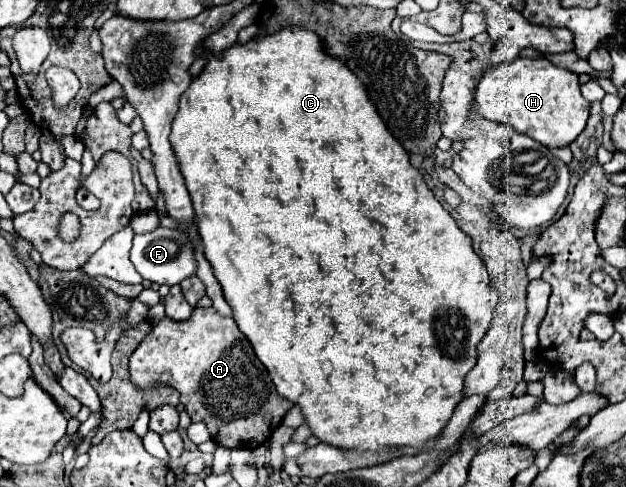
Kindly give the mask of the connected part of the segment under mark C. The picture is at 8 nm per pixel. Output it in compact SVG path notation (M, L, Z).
M296 26L292 28L286 28L282 30L280 34L272 34L270 38L262 38L262 40L250 40L246 46L240 46L240 44L234 44L232 48L228 48L224 52L222 58L216 58L216 56L208 56L208 64L206 68L202 70L202 74L198 78L194 78L194 82L190 84L190 88L186 90L186 94L182 94L180 98L180 112L176 114L174 122L172 122L172 134L170 134L170 142L174 146L174 152L178 154L178 164L180 164L180 170L184 174L184 180L186 180L186 188L190 192L190 198L192 198L192 204L194 204L194 210L196 210L196 218L198 218L198 234L202 238L202 244L204 244L204 256L206 260L212 264L214 268L214 276L218 278L218 282L222 284L222 290L224 290L224 298L228 300L230 308L232 308L232 318L234 322L238 324L240 332L250 340L258 360L266 366L274 386L276 386L276 392L290 400L292 404L296 404L302 414L304 414L304 420L308 424L308 428L312 430L312 434L320 440L320 442L326 442L334 448L340 448L340 450L356 450L356 452L378 452L380 448L424 448L424 444L432 438L436 438L444 426L448 424L450 420L450 414L454 412L454 408L464 400L466 392L464 392L464 378L466 374L476 366L476 360L478 360L478 350L476 346L480 344L480 340L484 338L488 326L490 326L490 320L492 320L492 302L496 298L496 288L490 286L490 278L488 278L488 272L486 272L486 266L482 262L482 258L474 252L472 248L472 238L462 232L456 224L456 220L452 218L452 214L448 210L444 210L444 206L434 198L432 190L426 186L422 174L410 164L408 160L408 152L402 148L402 144L386 130L386 124L382 122L382 118L378 118L378 112L374 110L374 104L370 102L362 82L358 82L358 78L354 78L354 74L350 74L350 70L340 62L340 60L334 60L330 56L326 56L322 52L322 44L318 42L318 36L314 32L306 32L306 30L298 30Z

